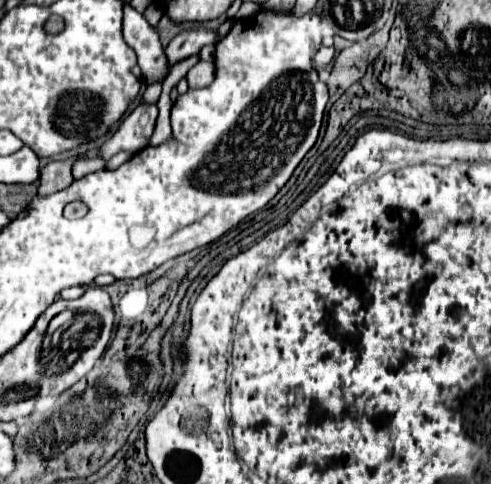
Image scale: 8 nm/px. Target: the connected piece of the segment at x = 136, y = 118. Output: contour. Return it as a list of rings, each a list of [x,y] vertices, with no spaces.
[[[139,105],[133,113],[125,117],[119,129],[113,133],[109,141],[105,141],[99,149],[101,159],[111,159],[119,151],[137,153],[147,147],[157,121],[157,107],[155,105]]]

